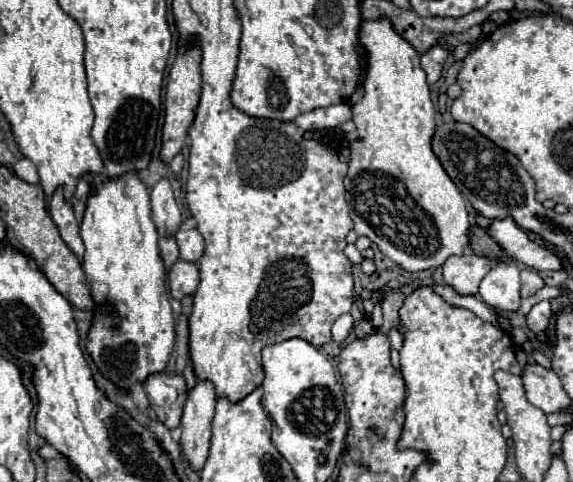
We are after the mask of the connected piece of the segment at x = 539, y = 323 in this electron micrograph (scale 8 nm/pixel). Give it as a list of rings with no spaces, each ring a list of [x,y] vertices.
[[[542,300],[542,302],[534,304],[532,310],[528,312],[526,320],[528,320],[528,328],[536,334],[536,338],[538,340],[546,340],[546,330],[548,330],[550,320],[552,320],[550,302],[548,300]]]

